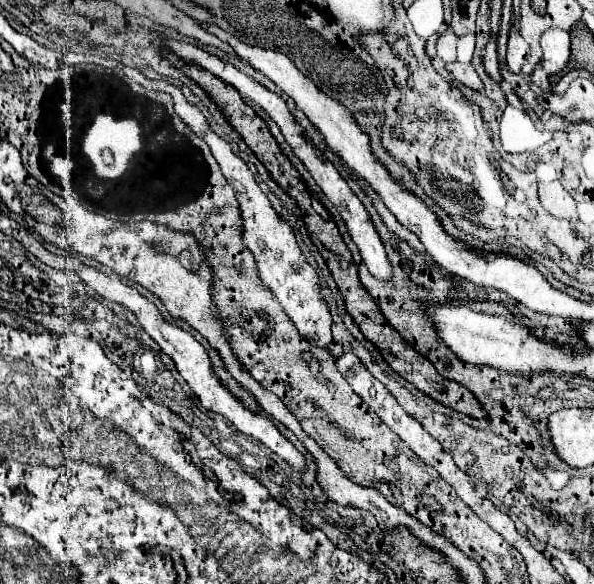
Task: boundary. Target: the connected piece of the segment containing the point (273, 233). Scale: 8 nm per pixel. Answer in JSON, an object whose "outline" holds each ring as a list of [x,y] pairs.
{"outline":[[[123,67],[123,73],[127,77],[131,77],[133,81],[141,83],[145,89],[157,89],[157,91],[165,91],[173,97],[175,101],[175,113],[197,133],[205,139],[205,143],[209,145],[213,157],[217,159],[217,163],[221,165],[223,169],[223,175],[227,177],[229,185],[237,191],[237,195],[243,195],[243,199],[239,197],[239,209],[241,209],[241,217],[243,217],[243,229],[241,229],[241,235],[243,235],[243,241],[247,245],[247,249],[253,253],[255,257],[255,263],[257,263],[257,275],[261,275],[261,283],[265,283],[265,287],[269,287],[269,291],[273,291],[273,295],[277,297],[277,301],[281,303],[283,311],[289,315],[289,319],[295,323],[297,331],[303,333],[303,337],[317,345],[317,347],[327,347],[331,343],[331,311],[329,311],[329,305],[323,301],[323,295],[321,295],[321,279],[317,275],[317,271],[307,263],[305,255],[301,253],[301,247],[295,239],[295,233],[293,233],[293,227],[287,223],[285,217],[281,217],[269,197],[259,189],[253,173],[249,171],[247,163],[237,155],[233,153],[231,145],[227,141],[223,141],[219,135],[215,135],[207,123],[207,119],[203,117],[203,113],[191,105],[183,91],[173,85],[173,83],[167,83],[163,79],[149,79],[145,77],[141,71],[137,69],[131,69],[131,67]]]}

